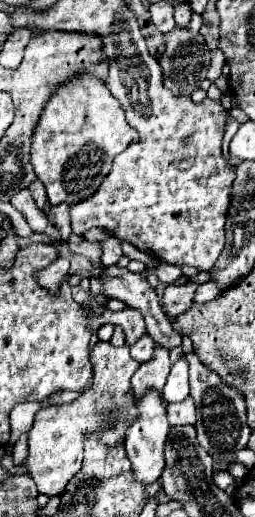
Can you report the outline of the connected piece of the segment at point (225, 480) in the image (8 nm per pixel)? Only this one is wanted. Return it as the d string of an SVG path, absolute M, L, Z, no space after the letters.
M226 471L215 472L213 481L223 491L230 493L236 489L235 479Z

